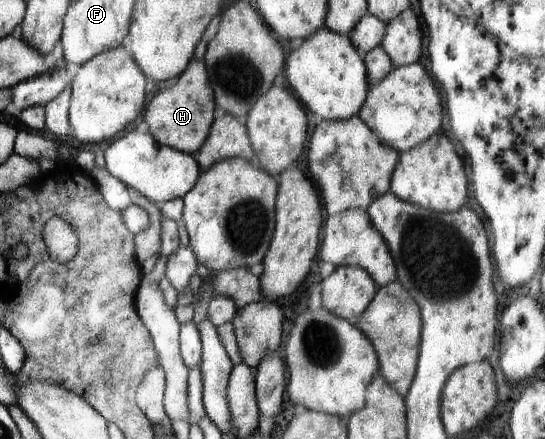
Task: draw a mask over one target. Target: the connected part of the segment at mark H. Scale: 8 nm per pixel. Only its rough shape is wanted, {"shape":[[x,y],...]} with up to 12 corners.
{"shape":[[203,59],[152,98],[144,128],[195,156],[214,120]]}

